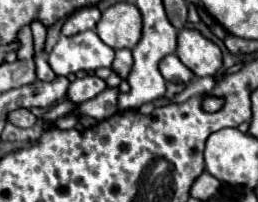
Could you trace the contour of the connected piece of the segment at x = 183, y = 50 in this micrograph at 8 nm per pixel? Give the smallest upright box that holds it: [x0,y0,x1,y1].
[177,29,223,77]

